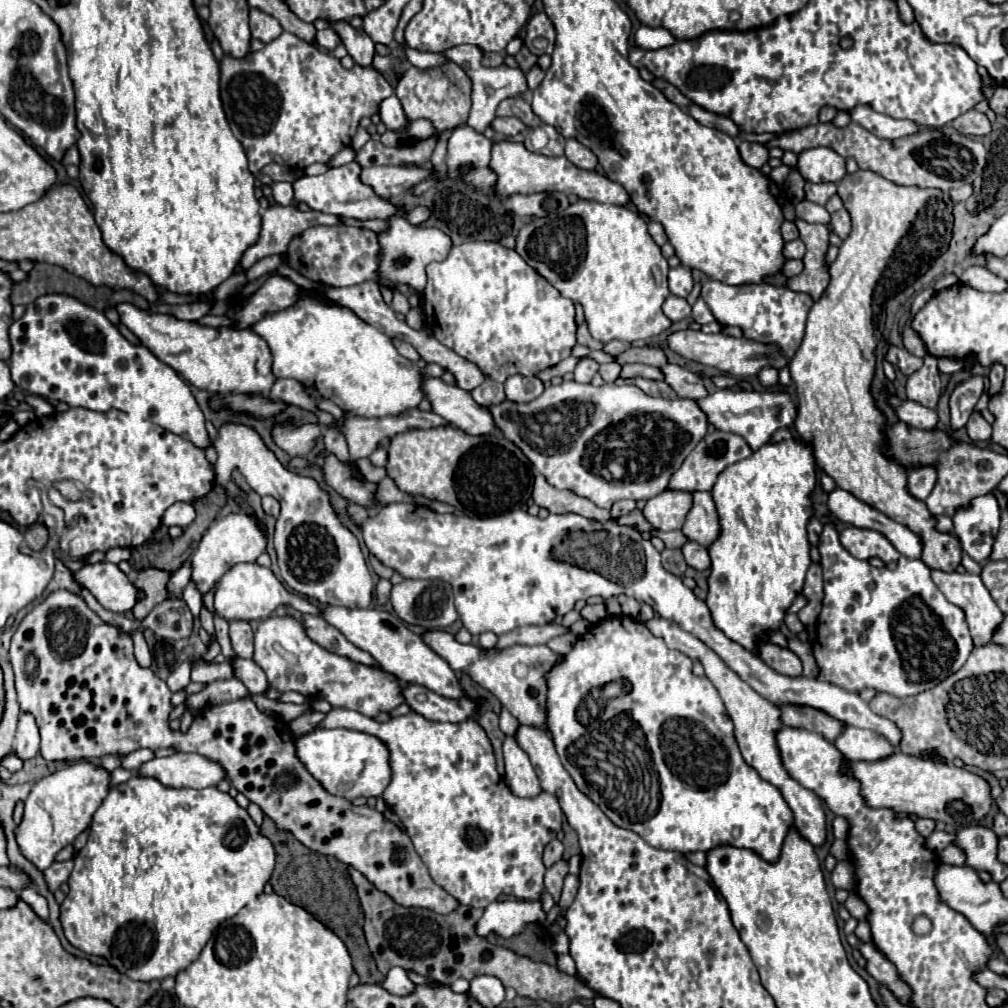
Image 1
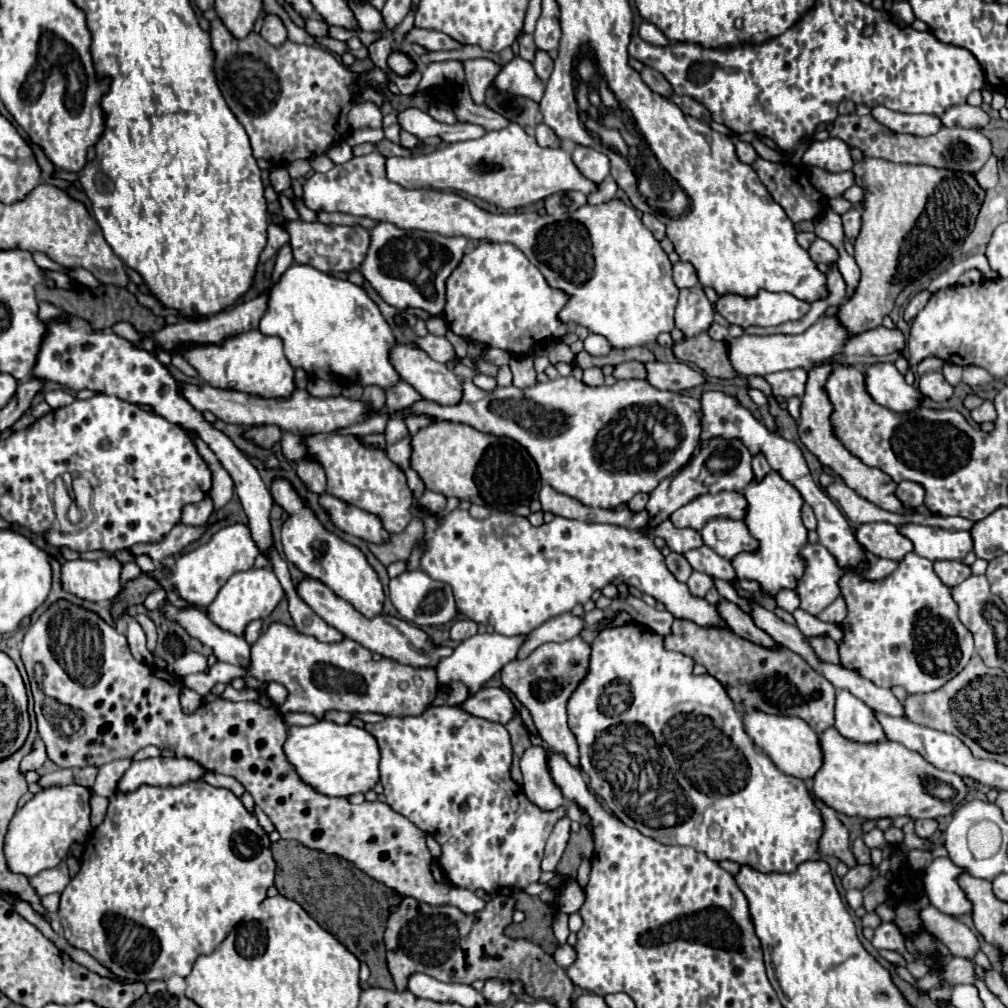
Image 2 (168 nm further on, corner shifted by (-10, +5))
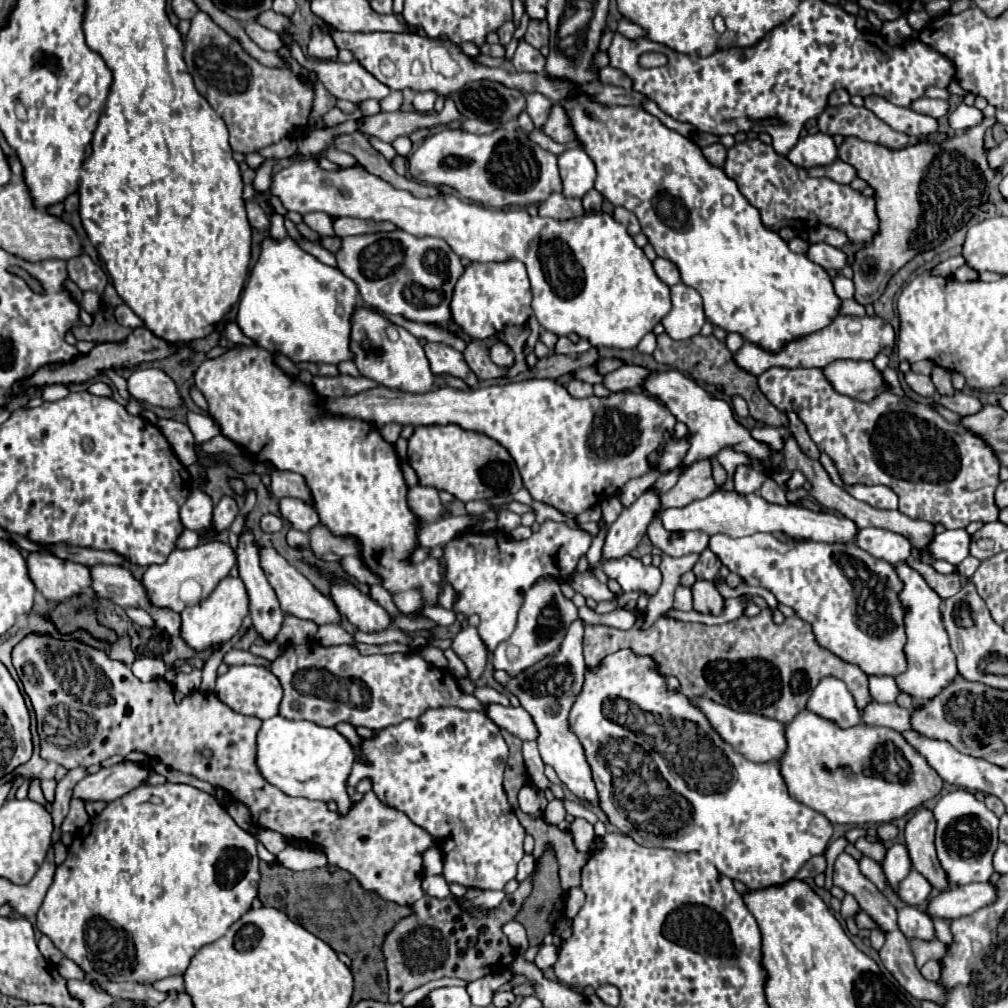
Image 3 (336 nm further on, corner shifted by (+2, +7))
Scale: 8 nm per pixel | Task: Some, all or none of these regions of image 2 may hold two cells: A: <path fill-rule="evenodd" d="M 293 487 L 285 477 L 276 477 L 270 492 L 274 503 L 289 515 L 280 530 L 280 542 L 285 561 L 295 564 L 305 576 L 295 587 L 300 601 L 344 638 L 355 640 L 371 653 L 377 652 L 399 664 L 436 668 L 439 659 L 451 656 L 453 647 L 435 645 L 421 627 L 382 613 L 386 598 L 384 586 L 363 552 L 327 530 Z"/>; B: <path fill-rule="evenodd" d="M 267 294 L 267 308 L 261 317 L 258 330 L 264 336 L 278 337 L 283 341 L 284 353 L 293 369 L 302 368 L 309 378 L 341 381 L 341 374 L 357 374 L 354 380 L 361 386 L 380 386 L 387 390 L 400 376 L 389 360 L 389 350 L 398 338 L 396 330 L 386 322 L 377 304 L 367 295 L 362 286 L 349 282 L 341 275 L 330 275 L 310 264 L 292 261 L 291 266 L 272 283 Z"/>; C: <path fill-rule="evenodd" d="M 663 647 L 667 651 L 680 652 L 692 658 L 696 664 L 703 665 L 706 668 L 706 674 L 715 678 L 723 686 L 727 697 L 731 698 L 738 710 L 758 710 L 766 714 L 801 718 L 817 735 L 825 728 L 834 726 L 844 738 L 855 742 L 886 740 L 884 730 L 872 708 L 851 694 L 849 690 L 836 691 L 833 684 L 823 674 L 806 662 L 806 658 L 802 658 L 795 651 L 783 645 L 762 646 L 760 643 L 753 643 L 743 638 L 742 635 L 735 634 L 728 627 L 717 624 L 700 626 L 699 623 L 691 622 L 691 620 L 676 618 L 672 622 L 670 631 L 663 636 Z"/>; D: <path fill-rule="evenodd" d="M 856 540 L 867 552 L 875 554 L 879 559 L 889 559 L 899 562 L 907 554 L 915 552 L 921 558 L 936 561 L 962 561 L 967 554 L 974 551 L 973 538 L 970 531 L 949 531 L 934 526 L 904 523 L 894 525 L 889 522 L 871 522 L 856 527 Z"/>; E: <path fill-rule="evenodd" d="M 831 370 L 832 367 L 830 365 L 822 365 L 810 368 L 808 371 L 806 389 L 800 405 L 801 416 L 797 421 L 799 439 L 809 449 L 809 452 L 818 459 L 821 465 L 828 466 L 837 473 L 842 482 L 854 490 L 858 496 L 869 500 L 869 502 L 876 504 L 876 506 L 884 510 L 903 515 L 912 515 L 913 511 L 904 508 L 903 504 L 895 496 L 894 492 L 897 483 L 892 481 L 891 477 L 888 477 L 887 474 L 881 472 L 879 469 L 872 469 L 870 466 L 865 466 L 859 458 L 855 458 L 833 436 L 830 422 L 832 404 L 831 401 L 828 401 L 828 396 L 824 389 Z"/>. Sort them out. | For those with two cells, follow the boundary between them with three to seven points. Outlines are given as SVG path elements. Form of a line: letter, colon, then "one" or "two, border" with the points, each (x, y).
A: two, border (305, 577), (312, 577), (322, 581), (337, 595), (346, 599), (365, 617), (382, 614)
B: one
C: two, border (836, 691), (833, 701), (834, 725)
D: two, border (899, 526), (898, 529), (910, 541), (914, 551)
E: one

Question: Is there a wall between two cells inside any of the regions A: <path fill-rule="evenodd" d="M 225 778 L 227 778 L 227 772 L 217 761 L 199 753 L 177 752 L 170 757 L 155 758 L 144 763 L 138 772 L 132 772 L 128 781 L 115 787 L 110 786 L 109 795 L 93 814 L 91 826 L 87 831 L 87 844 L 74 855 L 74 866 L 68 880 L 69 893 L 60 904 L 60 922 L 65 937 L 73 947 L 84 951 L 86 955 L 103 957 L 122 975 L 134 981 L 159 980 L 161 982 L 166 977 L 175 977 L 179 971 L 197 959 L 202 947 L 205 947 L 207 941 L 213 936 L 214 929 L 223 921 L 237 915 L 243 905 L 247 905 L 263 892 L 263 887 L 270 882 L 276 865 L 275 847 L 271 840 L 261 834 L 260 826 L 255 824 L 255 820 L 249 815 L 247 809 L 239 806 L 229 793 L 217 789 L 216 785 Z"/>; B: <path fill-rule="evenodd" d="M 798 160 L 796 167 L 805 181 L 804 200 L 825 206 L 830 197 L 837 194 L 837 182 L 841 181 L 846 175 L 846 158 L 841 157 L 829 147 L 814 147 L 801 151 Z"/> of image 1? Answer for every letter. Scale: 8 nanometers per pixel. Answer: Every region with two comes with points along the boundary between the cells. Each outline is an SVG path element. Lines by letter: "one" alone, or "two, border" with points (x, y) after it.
A: two, border (137, 772), (144, 776), (154, 776), (166, 786), (197, 789), (215, 786)
B: two, border (805, 182), (834, 182), (836, 184)

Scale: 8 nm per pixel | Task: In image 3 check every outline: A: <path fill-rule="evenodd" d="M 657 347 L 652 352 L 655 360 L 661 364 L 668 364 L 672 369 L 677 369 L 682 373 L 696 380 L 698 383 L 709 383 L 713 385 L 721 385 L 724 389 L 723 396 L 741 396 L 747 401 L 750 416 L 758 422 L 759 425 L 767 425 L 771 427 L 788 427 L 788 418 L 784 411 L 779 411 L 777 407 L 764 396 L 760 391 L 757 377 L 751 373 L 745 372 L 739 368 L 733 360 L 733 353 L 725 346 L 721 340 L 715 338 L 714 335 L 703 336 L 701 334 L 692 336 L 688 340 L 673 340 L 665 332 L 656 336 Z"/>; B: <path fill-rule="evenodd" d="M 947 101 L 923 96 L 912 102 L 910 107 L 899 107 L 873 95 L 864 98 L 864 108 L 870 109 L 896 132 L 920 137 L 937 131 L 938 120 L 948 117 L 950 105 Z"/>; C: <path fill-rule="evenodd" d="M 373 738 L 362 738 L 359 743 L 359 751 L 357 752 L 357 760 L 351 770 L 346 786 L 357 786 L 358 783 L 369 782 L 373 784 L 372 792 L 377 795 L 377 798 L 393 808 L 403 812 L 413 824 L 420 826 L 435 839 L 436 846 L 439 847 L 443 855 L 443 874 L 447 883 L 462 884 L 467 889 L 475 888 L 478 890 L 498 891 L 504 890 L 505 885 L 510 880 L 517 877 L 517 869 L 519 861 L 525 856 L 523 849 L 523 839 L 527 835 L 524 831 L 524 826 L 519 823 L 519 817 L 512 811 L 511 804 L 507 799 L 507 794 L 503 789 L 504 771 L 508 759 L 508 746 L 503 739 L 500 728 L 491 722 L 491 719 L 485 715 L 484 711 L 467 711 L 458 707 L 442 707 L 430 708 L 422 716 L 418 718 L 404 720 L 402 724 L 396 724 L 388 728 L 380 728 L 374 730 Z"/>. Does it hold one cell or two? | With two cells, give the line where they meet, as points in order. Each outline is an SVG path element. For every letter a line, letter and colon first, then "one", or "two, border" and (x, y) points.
A: one
B: two, border (909, 107), (920, 113), (930, 115), (937, 120)
C: one

